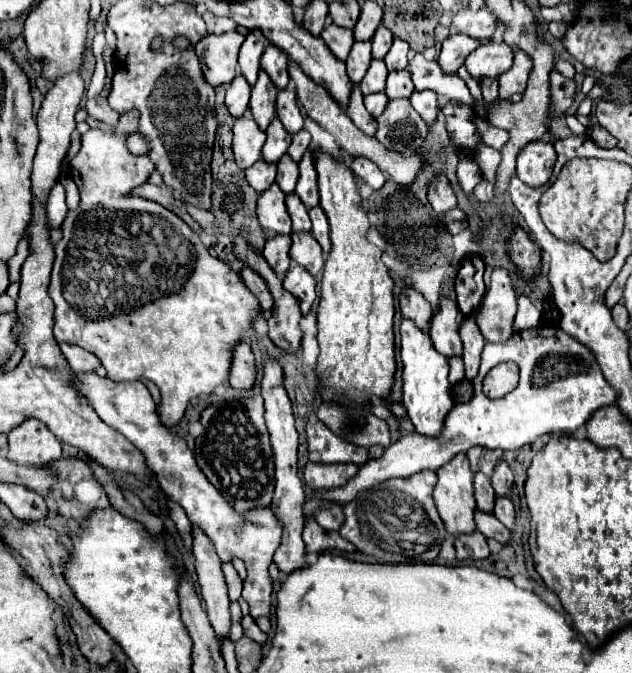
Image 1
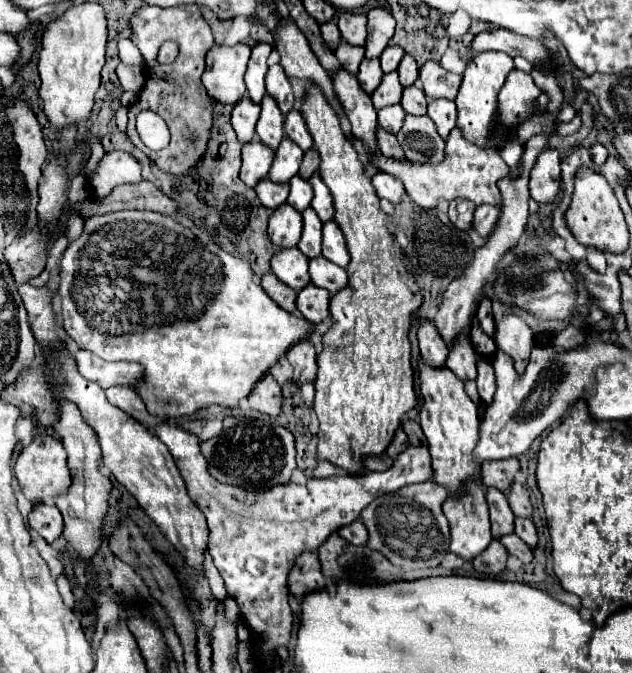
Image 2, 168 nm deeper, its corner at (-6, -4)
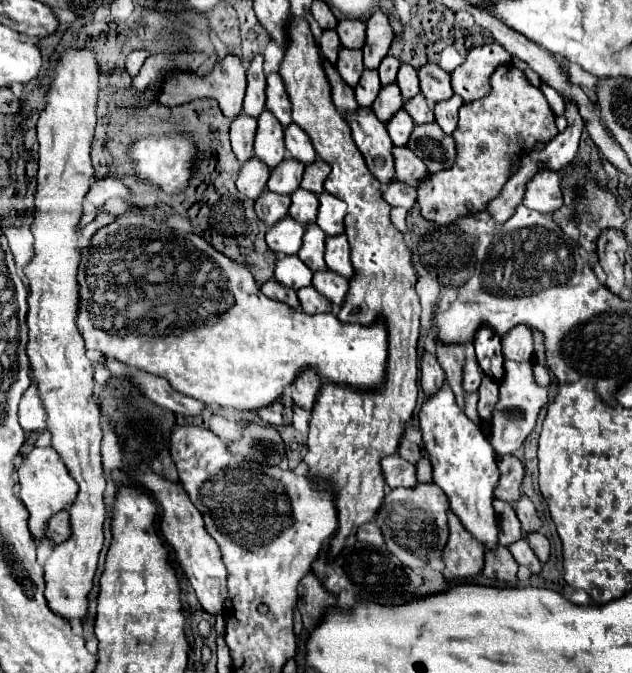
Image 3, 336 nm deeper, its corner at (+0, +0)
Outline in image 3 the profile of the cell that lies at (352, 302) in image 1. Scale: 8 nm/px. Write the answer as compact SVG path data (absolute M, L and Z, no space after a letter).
M292 17L292 23L288 25L288 39L280 75L292 101L292 119L308 133L318 157L332 167L324 181L324 189L348 205L344 225L354 275L336 317L342 323L358 325L374 325L380 319L384 321L388 333L386 379L378 389L354 389L352 385L330 383L322 377L322 389L318 391L312 407L308 453L304 461L308 463L314 479L330 481L338 493L336 505L340 525L328 551L334 557L344 547L356 543L358 525L374 521L374 513L382 503L386 487L378 461L396 453L404 423L412 417L416 407L416 401L412 403L412 395L418 397L416 345L420 329L420 301L414 289L416 273L410 261L410 251L404 243L404 235L390 221L390 205L386 205L380 195L380 183L368 171L362 153L352 141L348 123L332 103L330 85L320 61L320 49L306 17Z

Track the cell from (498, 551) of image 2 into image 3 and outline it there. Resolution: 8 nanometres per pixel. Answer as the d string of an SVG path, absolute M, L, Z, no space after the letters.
M496 545L496 549L486 551L486 561L484 561L484 569L482 569L484 577L514 583L516 571L518 571L518 563L514 561L512 553L504 545Z

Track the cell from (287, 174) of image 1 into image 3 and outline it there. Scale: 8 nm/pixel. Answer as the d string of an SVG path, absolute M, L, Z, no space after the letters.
M298 187L292 195L290 195L290 217L294 221L298 221L300 225L308 225L314 223L314 213L318 211L318 197L302 187Z

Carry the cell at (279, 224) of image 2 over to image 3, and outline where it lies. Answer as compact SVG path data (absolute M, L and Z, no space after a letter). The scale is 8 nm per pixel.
M282 217L278 223L274 223L268 229L266 243L276 253L294 255L302 245L302 235L304 235L304 227L298 221L294 221L292 217Z

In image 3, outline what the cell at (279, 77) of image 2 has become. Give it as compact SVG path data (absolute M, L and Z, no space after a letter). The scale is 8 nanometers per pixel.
M270 73L268 75L268 83L266 83L266 109L270 109L284 127L292 123L290 99L288 99L284 81L282 81L282 77L278 73Z

